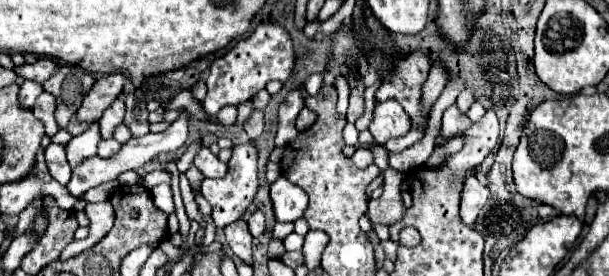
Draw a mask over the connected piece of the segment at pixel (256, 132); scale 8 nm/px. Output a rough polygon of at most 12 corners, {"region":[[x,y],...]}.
{"region":[[262,112],[246,120],[244,130],[250,140],[262,134]]}

